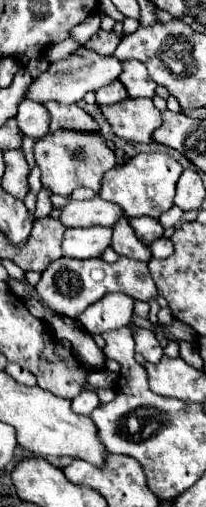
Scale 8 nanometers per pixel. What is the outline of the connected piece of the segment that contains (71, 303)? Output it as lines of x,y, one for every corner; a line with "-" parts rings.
120,256
118,262
108,264
102,258
86,258
86,260
74,260
74,258
58,258
54,260
44,272
40,282
36,284
36,292
46,300
46,304
62,316
68,318
78,318
90,304
98,302
104,294
110,292
124,292
128,296
132,296
134,300
142,300
148,302
150,298
158,298
160,307
168,305
162,296
158,296
156,284
148,272
148,264
146,262
136,262
132,258

